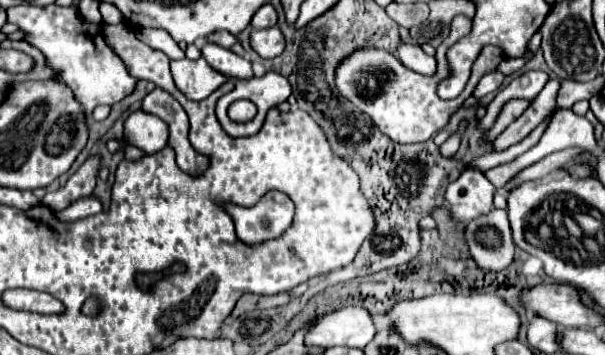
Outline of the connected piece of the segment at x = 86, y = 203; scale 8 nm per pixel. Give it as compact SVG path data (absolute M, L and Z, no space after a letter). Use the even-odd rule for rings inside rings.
M91 195L91 197L77 199L73 205L59 211L57 219L61 219L61 221L77 221L77 219L85 219L85 217L97 215L97 213L101 213L101 203L99 203L97 197Z

